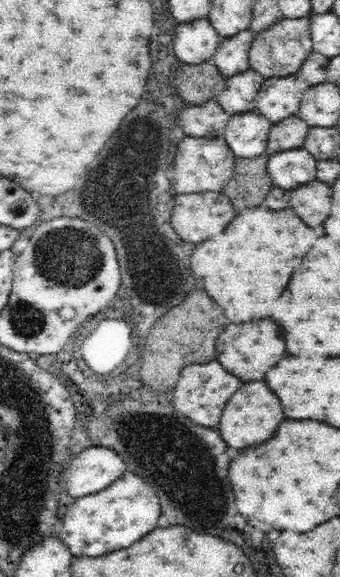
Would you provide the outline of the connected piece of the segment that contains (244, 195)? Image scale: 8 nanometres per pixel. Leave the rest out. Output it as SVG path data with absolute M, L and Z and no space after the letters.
M266 151L257 157L235 158L234 175L223 191L233 201L237 213L243 209L259 207L259 203L264 202L265 195L275 186L268 172L269 158Z

